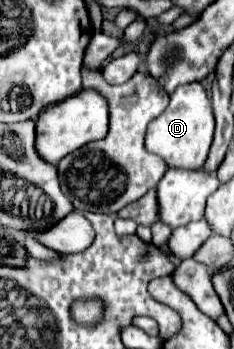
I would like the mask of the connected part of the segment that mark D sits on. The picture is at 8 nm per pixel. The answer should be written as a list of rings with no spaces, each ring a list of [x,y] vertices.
[[[186,84],[170,96],[168,108],[148,124],[146,150],[160,156],[168,168],[200,170],[208,158],[208,150],[214,136],[214,114],[206,90],[196,84]]]

